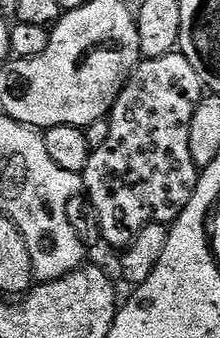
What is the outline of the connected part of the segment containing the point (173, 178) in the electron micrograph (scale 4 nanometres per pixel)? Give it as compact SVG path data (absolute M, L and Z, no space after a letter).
M180 51L168 53L159 59L143 59L136 67L133 74L130 75L129 81L125 84L125 89L119 95L119 99L113 104L107 118L111 132L107 135L107 139L103 143L103 147L92 150L89 155L89 162L83 174L83 189L87 194L89 201L95 207L95 211L99 215L99 227L101 228L102 242L116 251L124 250L126 245L137 238L139 231L143 231L143 227L148 225L172 225L175 218L181 214L183 207L187 207L187 203L191 203L191 195L197 186L197 178L199 170L197 165L191 159L191 143L187 143L188 137L191 136L191 119L195 115L195 107L199 107L203 96L203 86L199 79L195 67L191 67L191 63L187 63L187 59Z

